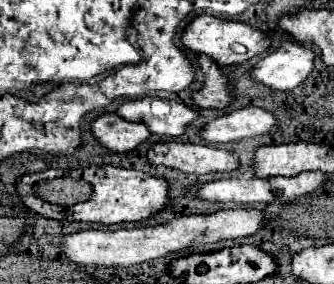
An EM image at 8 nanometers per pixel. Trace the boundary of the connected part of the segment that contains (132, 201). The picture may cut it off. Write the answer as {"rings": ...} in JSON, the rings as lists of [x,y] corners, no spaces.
{"rings":[[[90,166],[90,168],[82,170],[80,178],[84,178],[86,182],[90,182],[94,186],[92,198],[88,202],[74,204],[68,208],[54,206],[50,202],[42,202],[42,198],[38,198],[34,194],[34,190],[24,188],[24,186],[20,186],[18,192],[20,192],[24,204],[44,218],[70,220],[70,222],[96,222],[96,224],[104,224],[104,226],[148,220],[152,214],[164,210],[170,204],[170,192],[168,192],[170,184],[164,178],[144,174],[142,170],[124,170],[124,168],[116,168],[116,166]]]}

